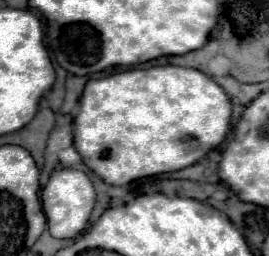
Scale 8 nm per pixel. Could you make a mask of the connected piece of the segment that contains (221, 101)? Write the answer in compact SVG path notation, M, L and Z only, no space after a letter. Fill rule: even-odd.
M171 64L133 68L107 78L89 80L79 104L81 108L73 122L73 144L77 132L75 150L81 154L83 162L101 176L101 180L113 186L125 186L141 178L175 172L199 162L209 150L223 142L231 122L231 100L217 82L195 68Z

